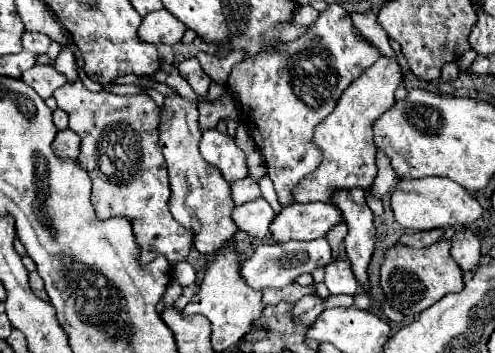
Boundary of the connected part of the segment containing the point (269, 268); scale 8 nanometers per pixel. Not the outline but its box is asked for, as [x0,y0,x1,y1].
[240,238,332,290]

